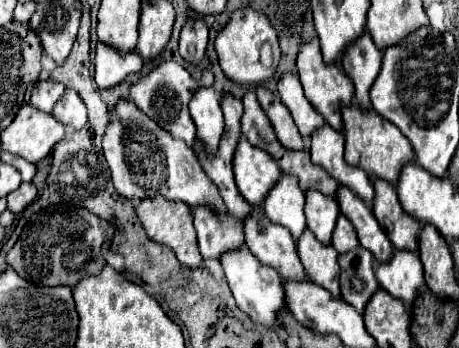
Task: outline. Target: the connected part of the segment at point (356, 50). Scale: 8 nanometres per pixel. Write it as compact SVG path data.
M368 32L360 36L360 40L354 40L340 58L340 66L346 70L346 74L354 82L354 102L360 108L370 108L370 86L376 80L382 64L382 52L372 44L372 38Z

